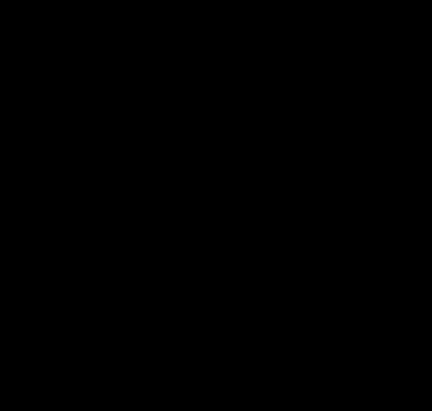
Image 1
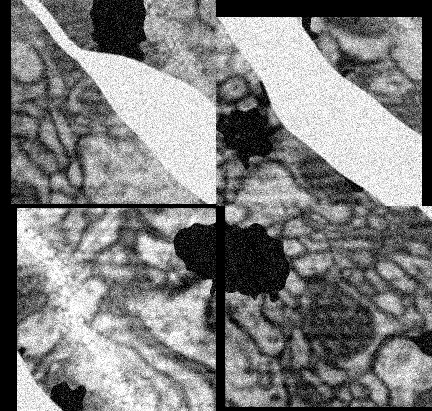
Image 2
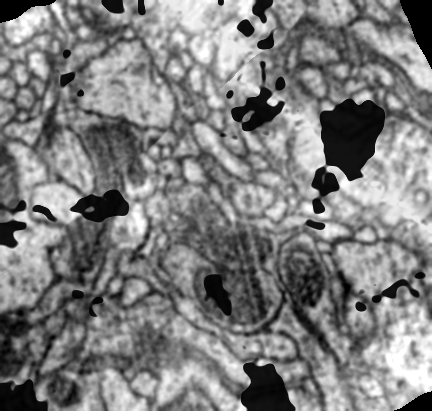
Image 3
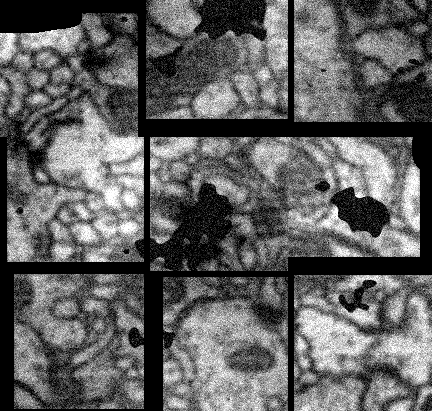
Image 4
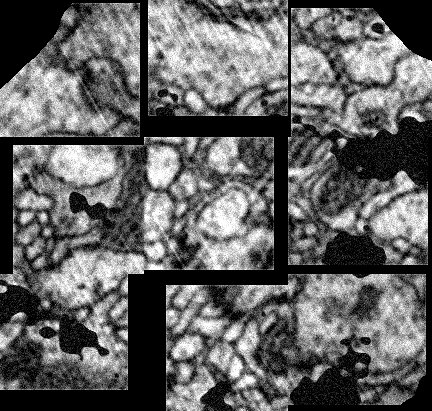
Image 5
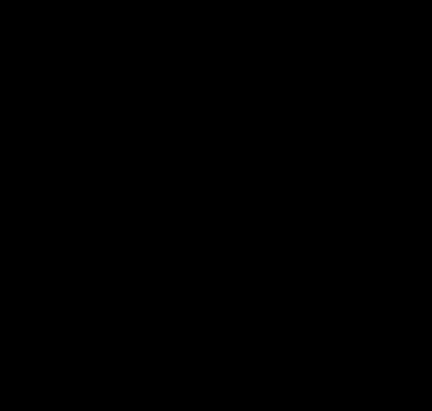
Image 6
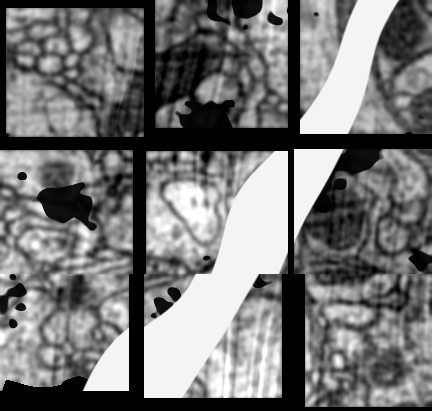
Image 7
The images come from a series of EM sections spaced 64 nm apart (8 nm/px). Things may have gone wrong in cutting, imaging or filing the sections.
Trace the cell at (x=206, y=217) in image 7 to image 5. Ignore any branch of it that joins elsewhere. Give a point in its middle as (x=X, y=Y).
(x=225, y=215)

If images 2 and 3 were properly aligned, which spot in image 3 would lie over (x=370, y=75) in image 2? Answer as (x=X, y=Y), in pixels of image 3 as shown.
(x=66, y=157)

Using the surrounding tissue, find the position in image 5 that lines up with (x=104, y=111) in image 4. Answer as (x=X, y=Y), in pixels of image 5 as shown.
(x=108, y=248)

